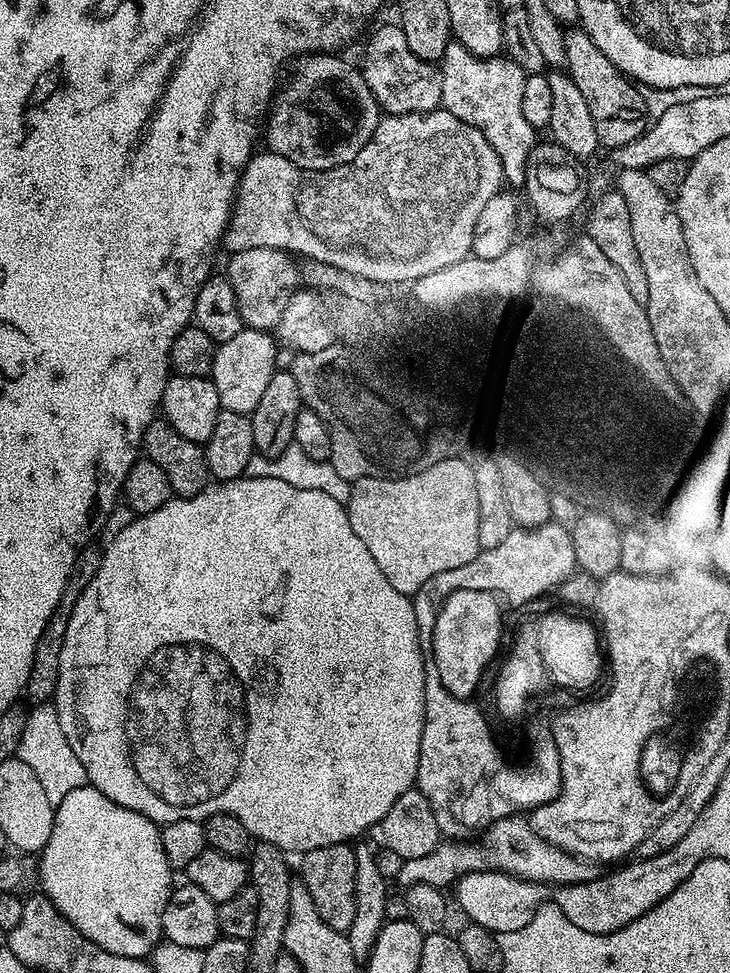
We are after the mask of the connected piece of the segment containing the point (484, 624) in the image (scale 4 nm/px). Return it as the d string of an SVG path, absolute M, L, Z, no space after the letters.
M458 590L447 596L435 619L435 669L443 688L460 699L469 699L477 688L484 668L493 658L500 642L499 599L488 591Z

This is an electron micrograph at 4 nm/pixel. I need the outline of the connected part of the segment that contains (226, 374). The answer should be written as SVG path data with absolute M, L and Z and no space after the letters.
M247 326L241 328L238 334L234 334L234 338L217 347L210 379L214 390L218 390L223 411L248 416L256 409L270 378L277 371L277 347L277 341L267 331Z

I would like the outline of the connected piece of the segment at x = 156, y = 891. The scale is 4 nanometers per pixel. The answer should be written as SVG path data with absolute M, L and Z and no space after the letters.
M85 786L78 790L70 790L70 794L66 794L66 798L62 798L62 802L55 805L55 810L54 830L50 830L50 842L46 842L44 851L39 853L38 856L38 863L40 865L39 887L42 889L43 895L47 896L50 902L54 902L54 906L59 912L81 934L86 938L90 938L90 942L102 946L102 950L110 950L110 954L118 954L119 956L147 957L152 949L161 943L162 914L166 910L168 899L172 896L172 889L174 887L174 881L172 881L174 869L166 862L166 854L162 850L160 828L150 818L146 818L134 810L126 810L126 806L118 806L118 802L106 798L106 794L102 794L91 786Z

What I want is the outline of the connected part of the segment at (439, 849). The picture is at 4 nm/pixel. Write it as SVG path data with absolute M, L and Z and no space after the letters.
M520 814L504 816L500 820L495 820L483 833L483 840L484 844L476 844L480 842L467 840L441 842L425 857L405 860L402 870L398 870L395 883L401 884L401 889L404 890L419 884L448 890L461 876L471 872L491 870L504 872L508 876L517 876L535 884L563 886L593 880L598 874L597 865L572 856L569 852L563 852L561 848L556 848L547 840L543 840L533 830L531 823Z

